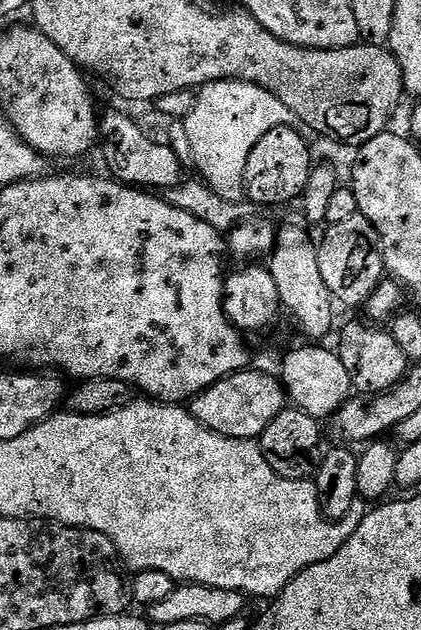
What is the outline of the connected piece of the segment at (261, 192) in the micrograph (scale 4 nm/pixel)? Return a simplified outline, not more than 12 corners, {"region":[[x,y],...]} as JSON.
{"region":[[293,124],[248,155],[246,197],[289,205],[308,187],[310,149]]}

